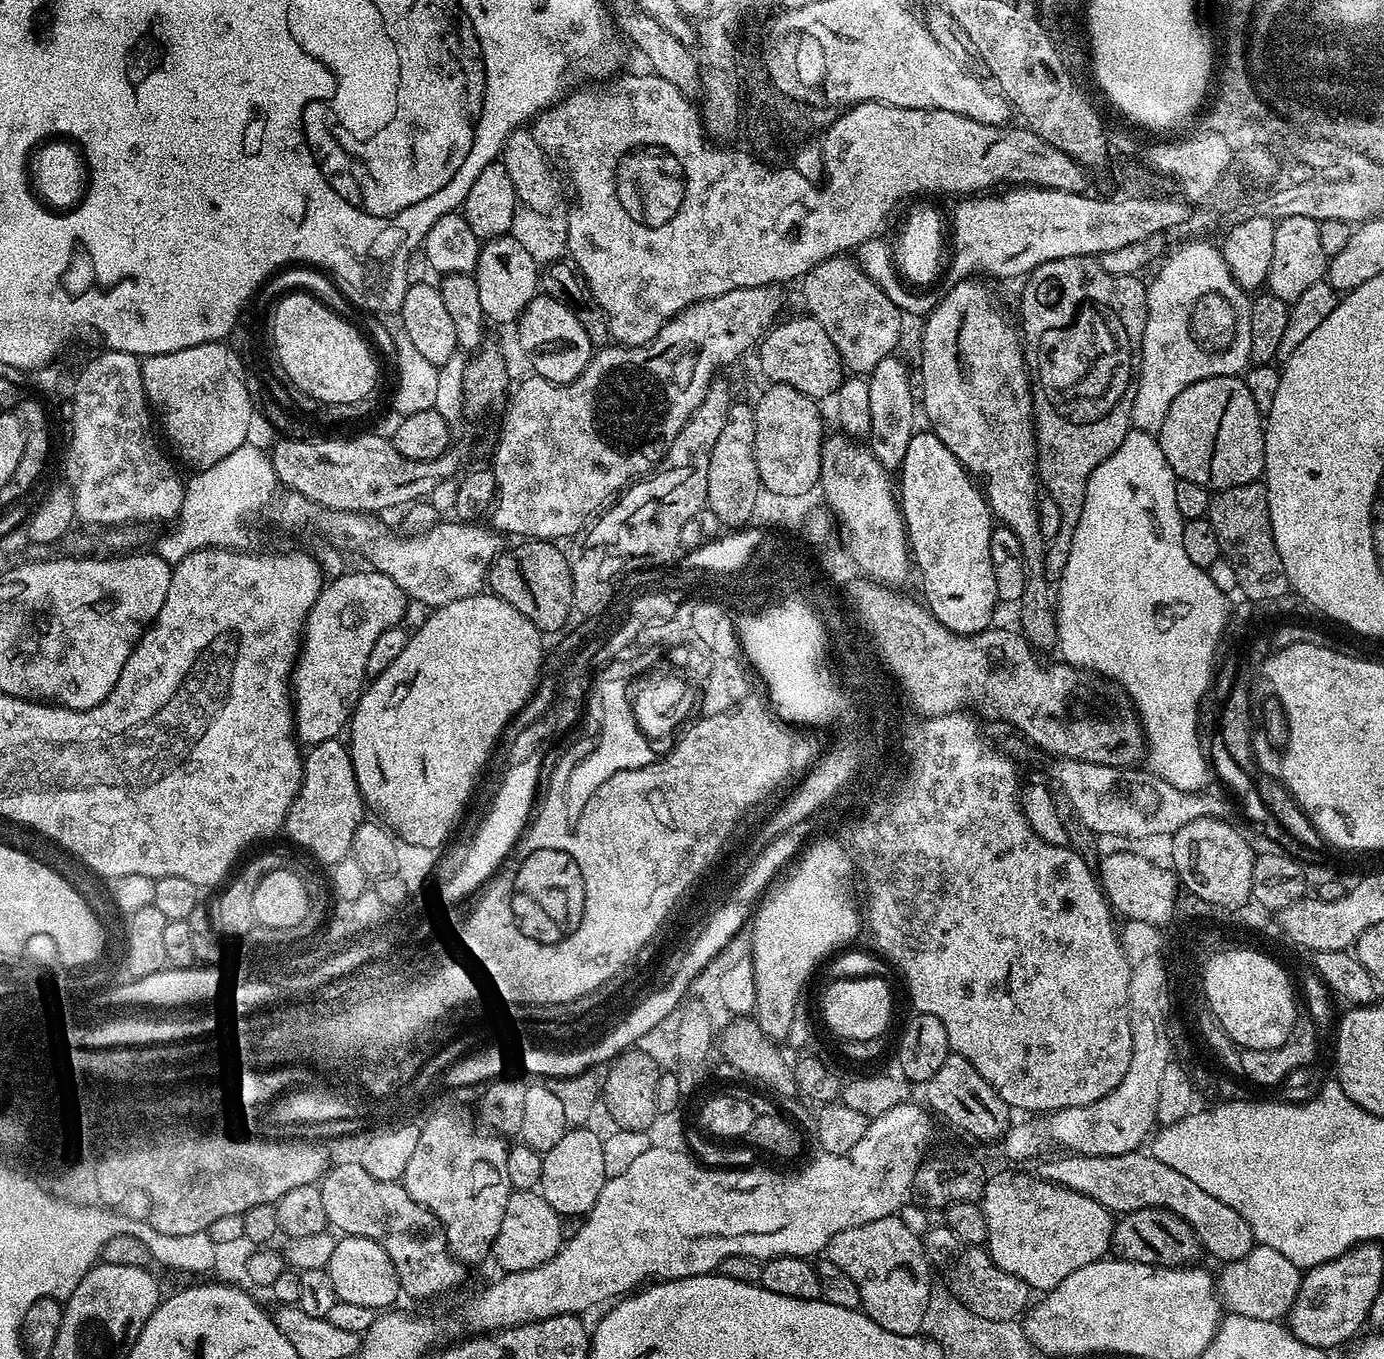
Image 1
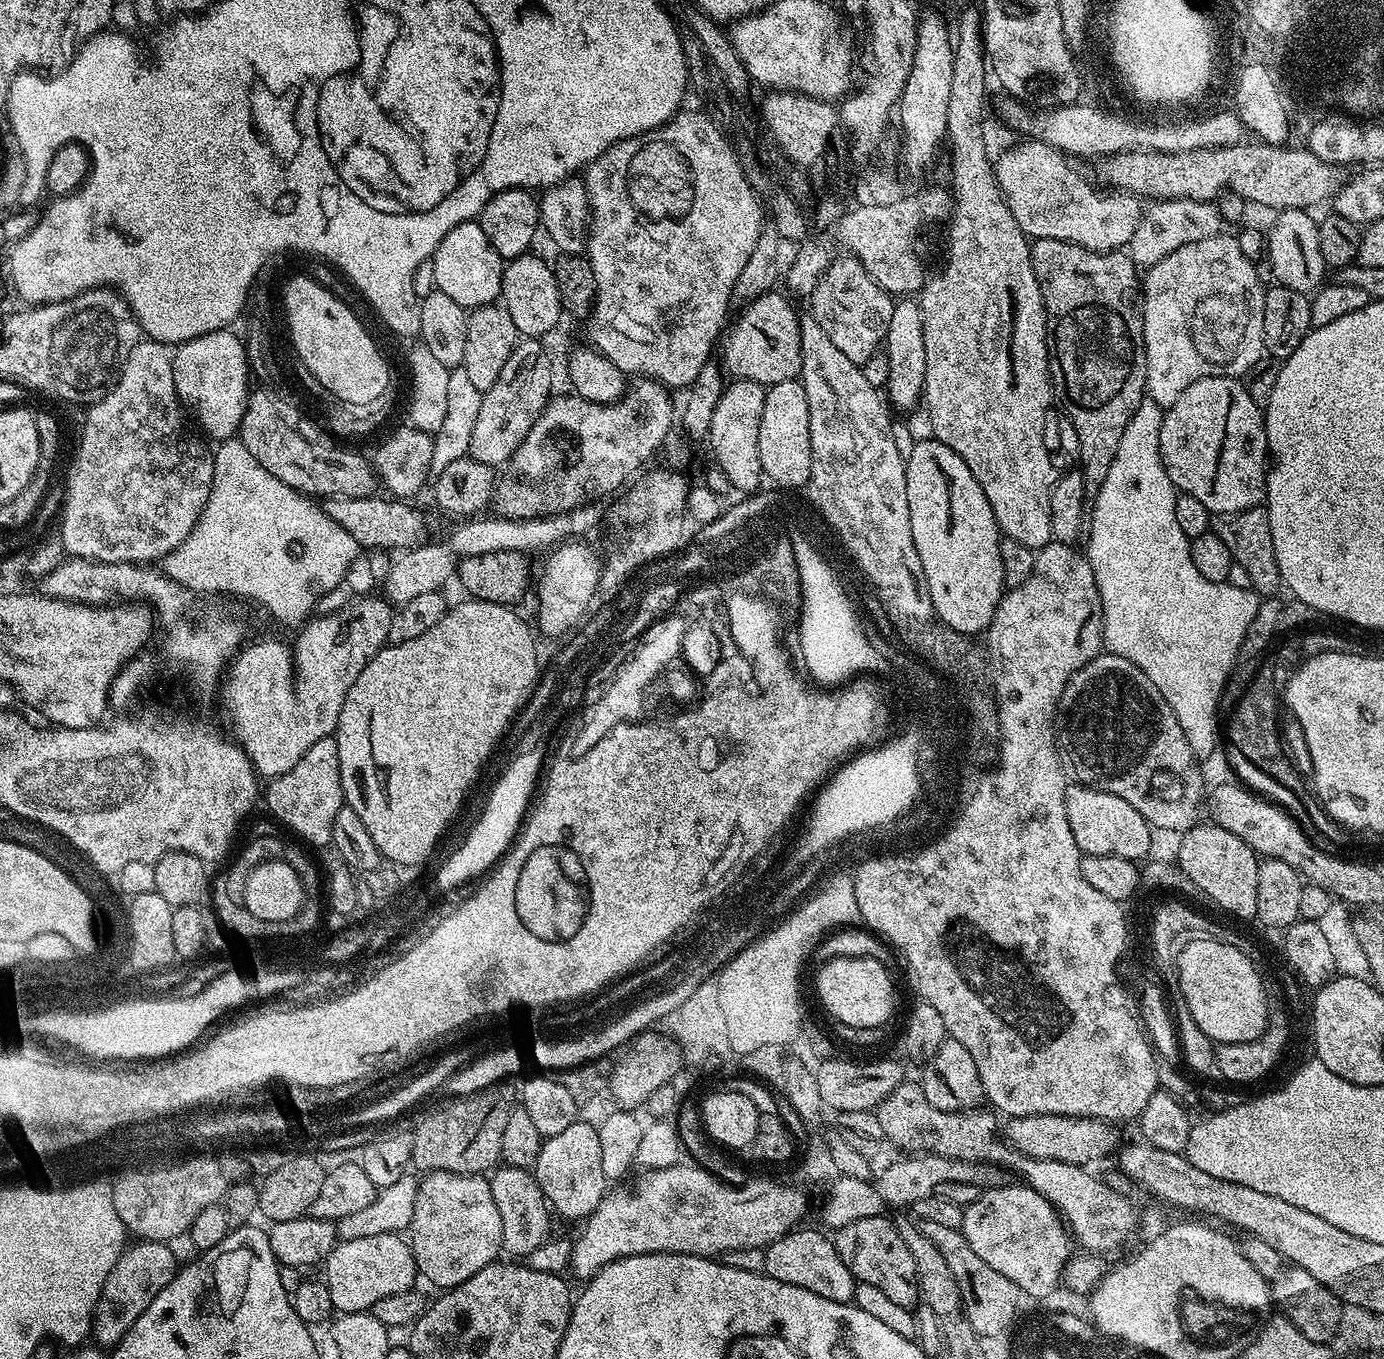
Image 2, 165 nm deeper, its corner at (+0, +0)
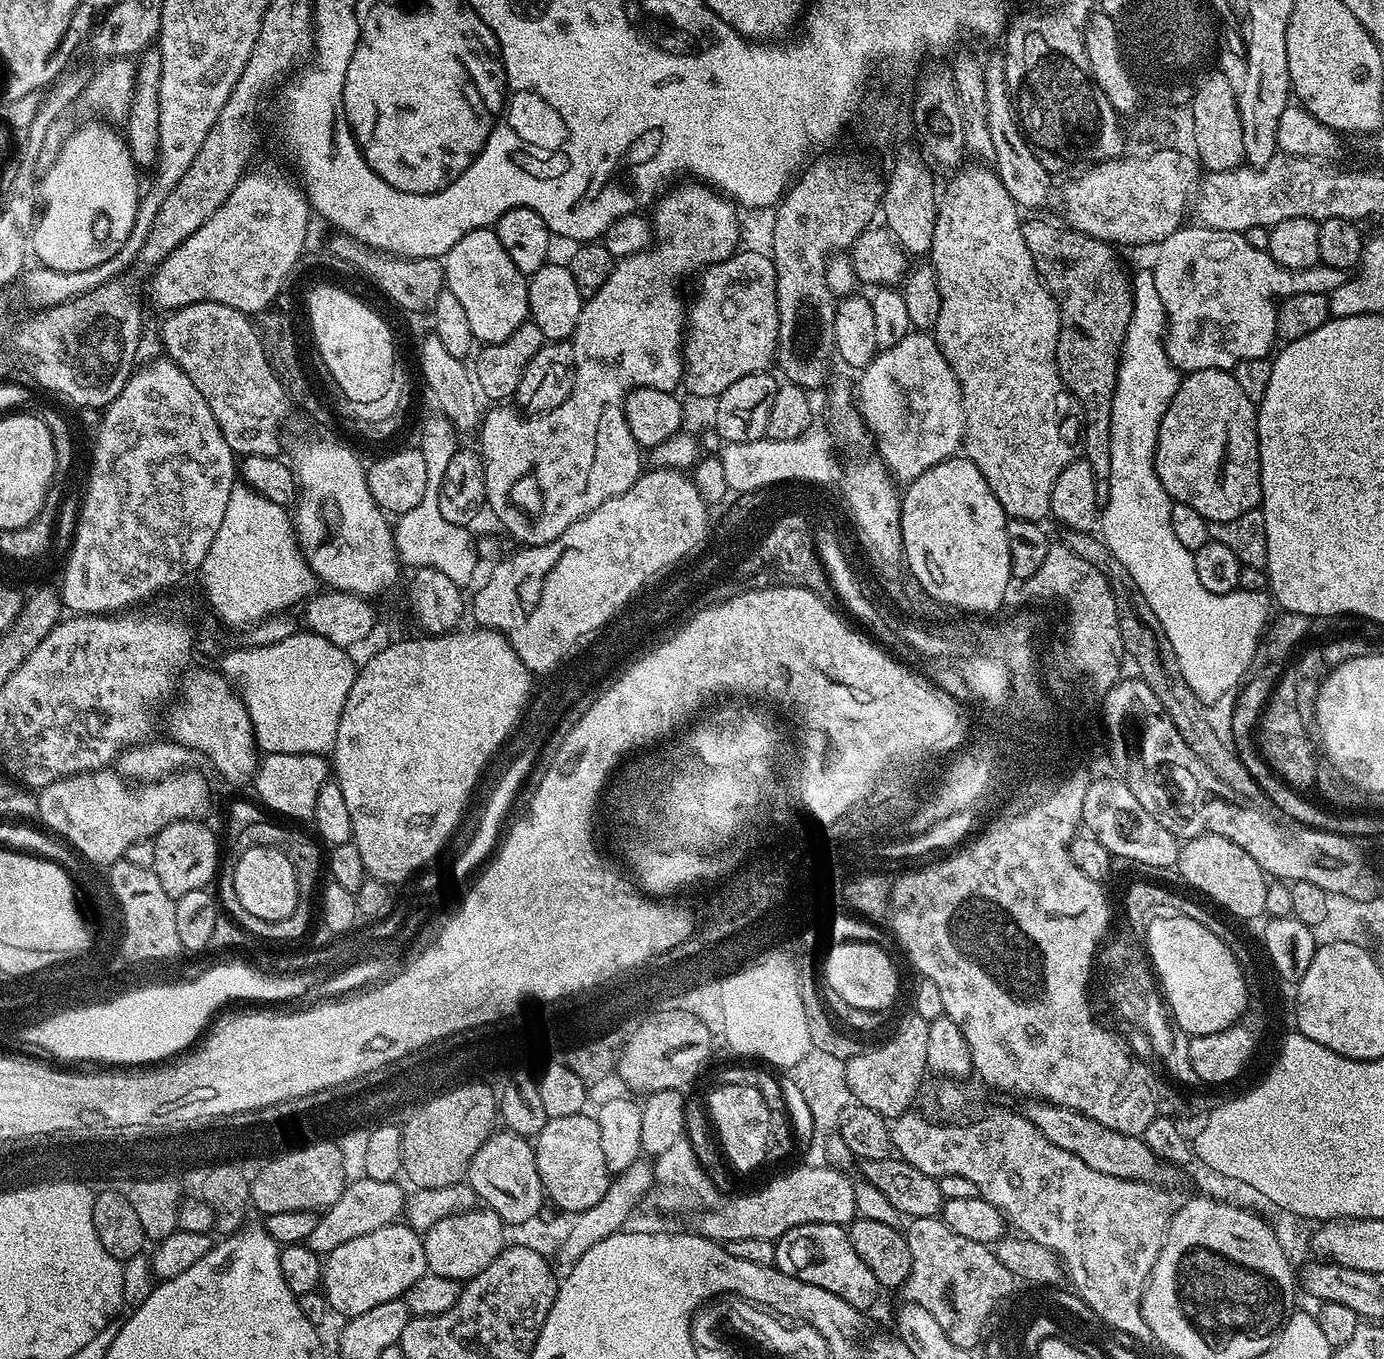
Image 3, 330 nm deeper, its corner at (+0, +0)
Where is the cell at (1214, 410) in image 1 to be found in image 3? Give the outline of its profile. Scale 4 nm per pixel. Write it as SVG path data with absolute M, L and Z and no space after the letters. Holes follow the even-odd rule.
M1222 368L1189 372L1183 377L1160 423L1156 439L1156 469L1158 478L1177 504L1191 506L1202 518L1212 524L1242 518L1242 514L1255 512L1261 507L1260 495L1260 443L1256 429L1257 405L1246 398L1242 386L1231 371Z

